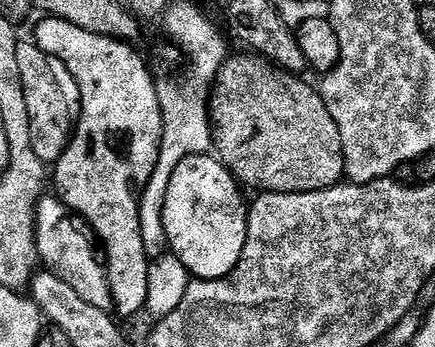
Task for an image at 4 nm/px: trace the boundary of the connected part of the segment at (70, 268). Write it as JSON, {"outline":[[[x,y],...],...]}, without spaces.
{"outline":[[[53,194],[42,195],[37,201],[35,223],[40,263],[54,276],[67,282],[67,286],[71,286],[71,290],[75,290],[75,294],[79,294],[83,302],[91,302],[91,306],[99,306],[99,310],[109,312],[113,307],[109,273],[99,259],[98,249],[97,252],[93,249],[93,244],[98,243],[97,233],[93,231],[93,227]]]}

